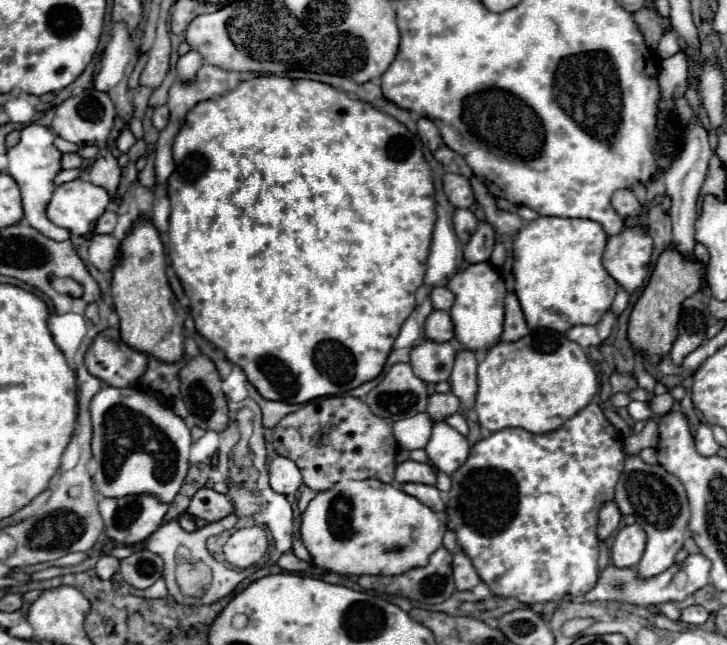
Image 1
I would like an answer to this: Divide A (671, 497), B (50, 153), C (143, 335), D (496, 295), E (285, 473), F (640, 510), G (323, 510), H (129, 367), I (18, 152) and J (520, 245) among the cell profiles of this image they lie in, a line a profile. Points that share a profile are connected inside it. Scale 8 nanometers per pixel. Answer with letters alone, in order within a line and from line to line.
A F
B I
C
D
E
G
H
J

